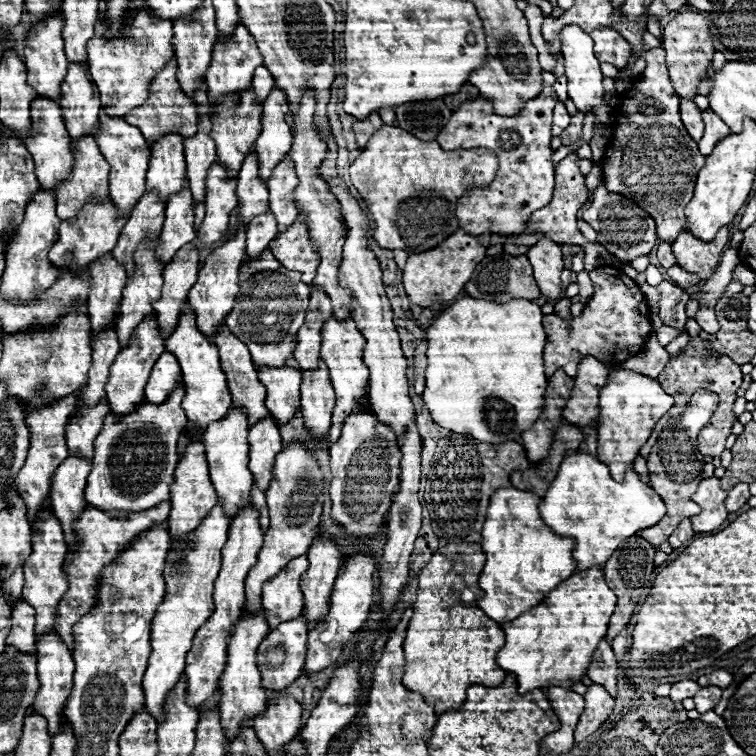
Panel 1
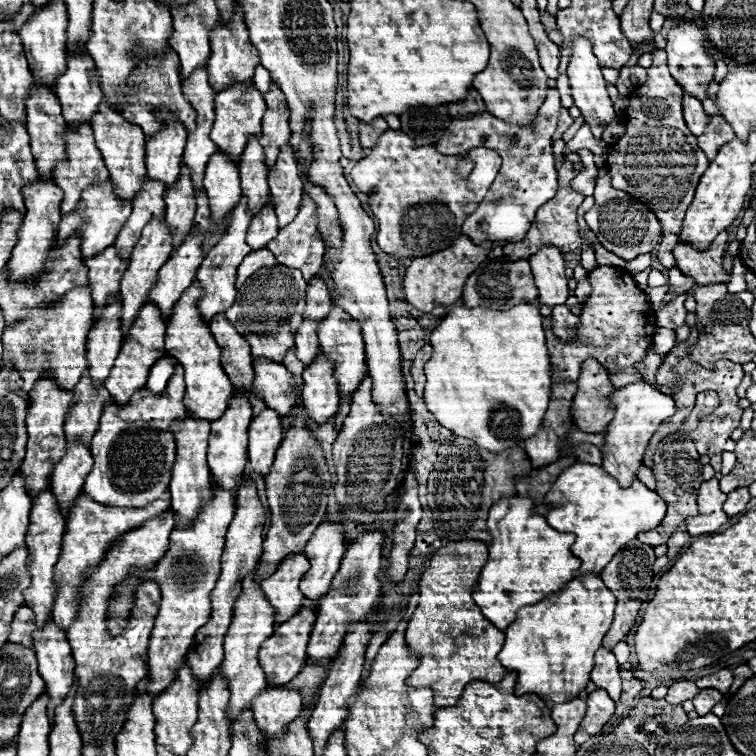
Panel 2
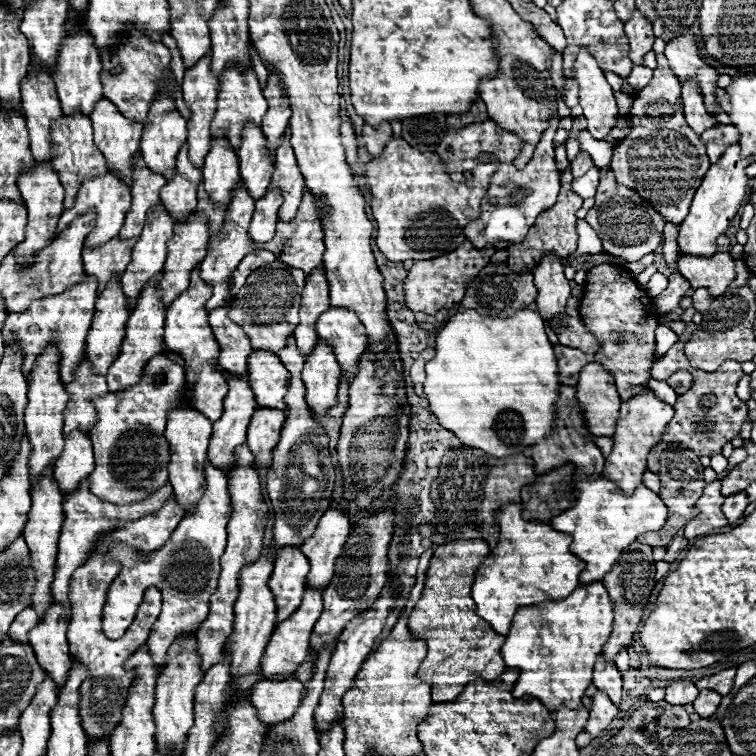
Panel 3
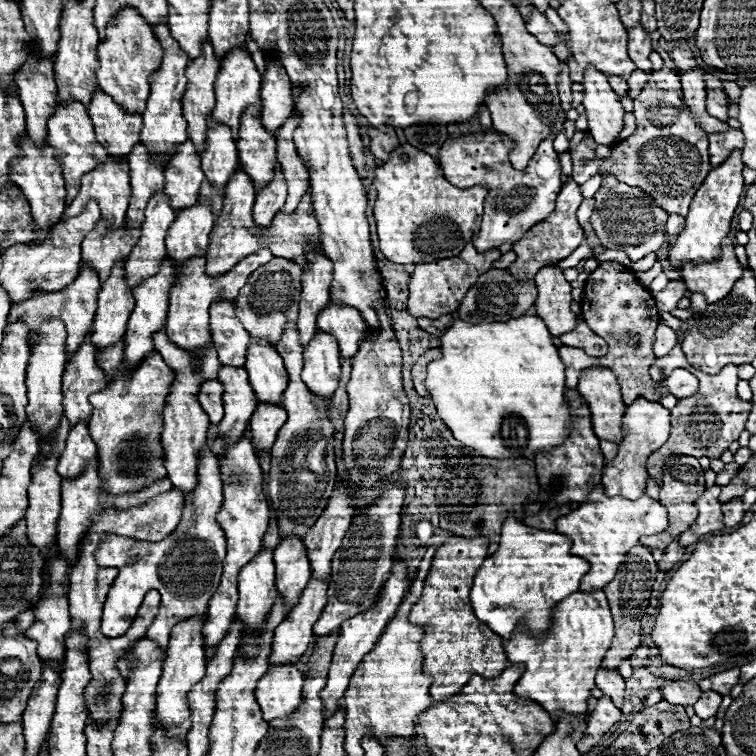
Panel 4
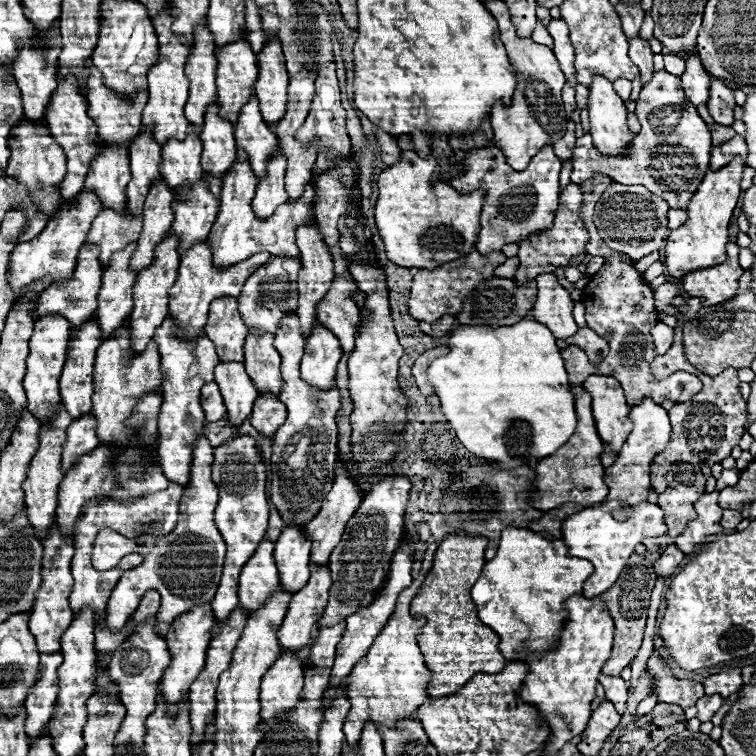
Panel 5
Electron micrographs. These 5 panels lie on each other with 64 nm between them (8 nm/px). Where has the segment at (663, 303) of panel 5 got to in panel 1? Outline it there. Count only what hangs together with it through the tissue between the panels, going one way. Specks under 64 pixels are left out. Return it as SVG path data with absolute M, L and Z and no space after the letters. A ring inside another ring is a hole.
M679 265L672 266L667 270L667 274L670 280L682 289L687 289L700 282L700 279L696 273L689 273L682 269Z

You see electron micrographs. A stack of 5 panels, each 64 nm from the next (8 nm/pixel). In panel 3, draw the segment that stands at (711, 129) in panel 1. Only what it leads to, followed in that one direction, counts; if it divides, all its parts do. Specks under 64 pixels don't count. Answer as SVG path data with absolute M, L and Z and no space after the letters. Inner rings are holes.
M720 122L714 128L708 128L706 132L700 134L700 140L704 140L706 154L710 160L718 160L720 152L724 152L728 144L736 144L738 138L740 134L732 124L720 124Z

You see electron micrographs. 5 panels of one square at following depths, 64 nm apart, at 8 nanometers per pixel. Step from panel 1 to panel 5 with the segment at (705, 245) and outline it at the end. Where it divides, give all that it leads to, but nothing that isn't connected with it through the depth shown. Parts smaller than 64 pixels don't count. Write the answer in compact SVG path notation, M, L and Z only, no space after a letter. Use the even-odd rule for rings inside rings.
M728 242L726 254L728 254L726 262L710 268L692 270L682 280L684 290L690 296L698 296L704 306L720 304L736 296L738 278L744 274L744 270L738 264L738 244Z

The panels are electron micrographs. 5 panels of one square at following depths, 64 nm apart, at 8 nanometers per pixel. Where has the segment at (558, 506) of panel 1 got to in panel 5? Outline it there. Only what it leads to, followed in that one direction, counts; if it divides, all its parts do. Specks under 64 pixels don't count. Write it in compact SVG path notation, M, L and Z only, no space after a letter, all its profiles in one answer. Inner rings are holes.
M610 500L610 502L602 502L596 506L584 508L582 512L568 516L562 522L562 536L570 548L568 554L590 560L594 564L594 574L590 574L588 580L584 582L582 594L598 596L598 594L606 592L618 580L618 574L626 566L626 562L628 562L630 554L636 550L636 546L642 544L642 540L648 536L662 536L666 530L668 528L664 524L664 510L658 504L652 504L648 500L644 500L636 506L624 506L620 500ZM616 510L626 510L628 518L616 520L612 516L612 512L616 512Z

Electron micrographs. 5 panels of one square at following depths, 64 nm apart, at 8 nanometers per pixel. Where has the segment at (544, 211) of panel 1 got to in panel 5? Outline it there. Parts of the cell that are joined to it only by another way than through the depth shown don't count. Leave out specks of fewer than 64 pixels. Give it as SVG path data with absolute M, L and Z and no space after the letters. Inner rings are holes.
M570 182L562 192L560 192L560 204L554 216L554 224L552 228L538 232L522 242L518 242L518 258L520 258L520 266L516 270L516 284L526 284L530 280L534 280L534 276L538 276L540 272L554 272L556 268L568 268L570 260L586 250L586 242L588 242L588 232L584 228L584 222L578 216L578 210L582 206L582 190L578 184Z

